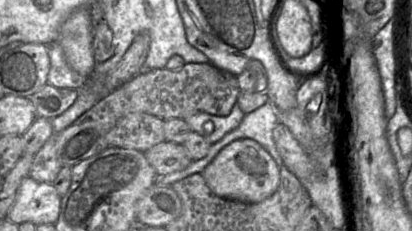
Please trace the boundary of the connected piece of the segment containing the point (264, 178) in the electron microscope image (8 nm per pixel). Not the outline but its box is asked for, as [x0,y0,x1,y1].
[201,138,279,203]

